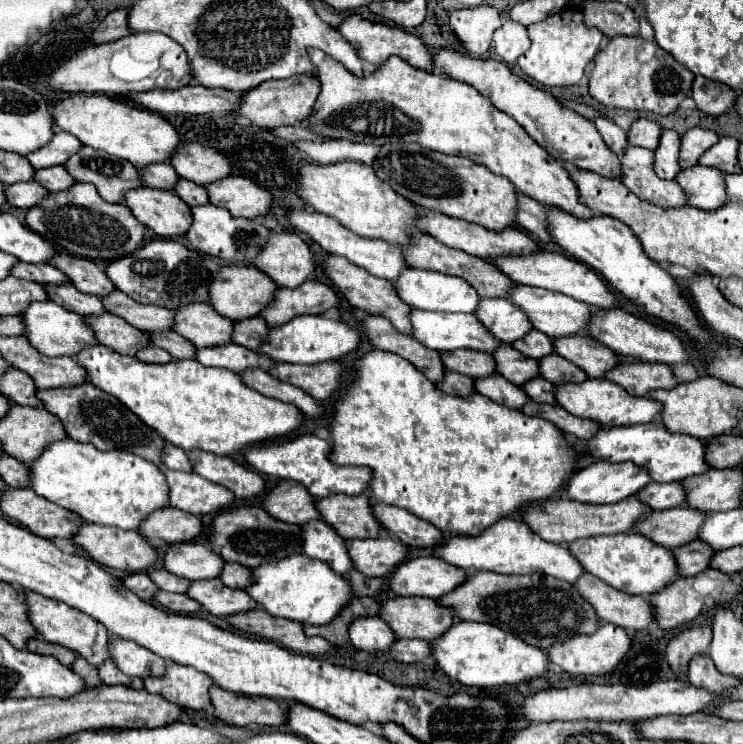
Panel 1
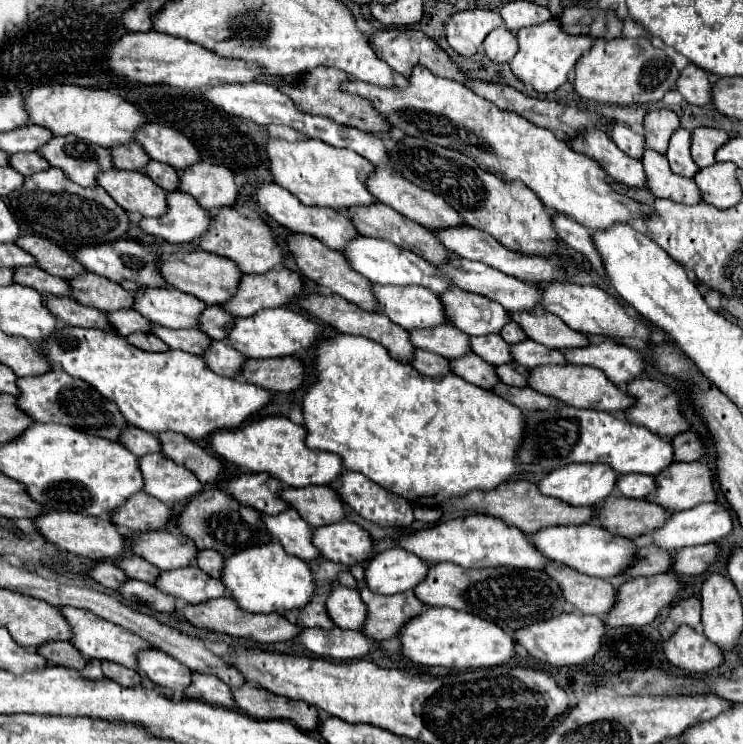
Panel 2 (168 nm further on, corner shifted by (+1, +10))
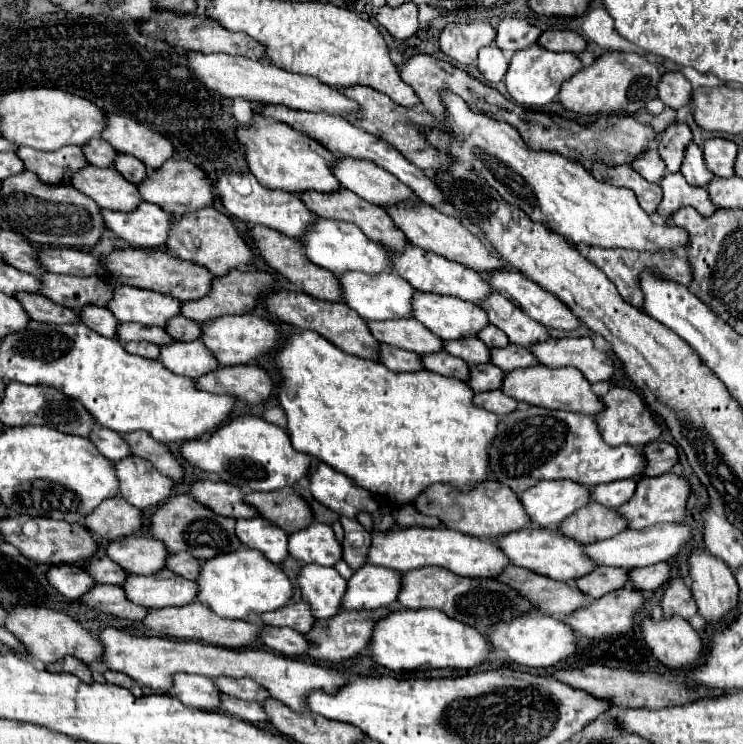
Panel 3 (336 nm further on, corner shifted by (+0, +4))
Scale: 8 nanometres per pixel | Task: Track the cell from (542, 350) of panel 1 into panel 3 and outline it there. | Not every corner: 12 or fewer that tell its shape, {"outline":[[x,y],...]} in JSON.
{"outline":[[486,325],[478,335],[490,349],[506,347],[508,337],[494,325]]}

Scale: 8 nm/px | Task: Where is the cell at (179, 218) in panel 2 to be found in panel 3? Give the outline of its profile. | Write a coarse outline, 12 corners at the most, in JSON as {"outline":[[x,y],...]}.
{"outline":[[140,203],[102,209],[108,231],[132,247],[158,249],[172,215]]}

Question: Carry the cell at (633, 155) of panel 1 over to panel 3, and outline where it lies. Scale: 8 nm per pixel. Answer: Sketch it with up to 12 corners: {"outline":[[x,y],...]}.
{"outline":[[666,173],[660,181],[664,199],[658,215],[670,215],[686,205],[704,217],[718,209],[706,187],[688,185],[682,173]]}

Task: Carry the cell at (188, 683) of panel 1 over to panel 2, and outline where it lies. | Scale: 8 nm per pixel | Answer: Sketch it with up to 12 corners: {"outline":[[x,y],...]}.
{"outline":[[191,673],[185,697],[229,709],[229,685],[209,673]]}

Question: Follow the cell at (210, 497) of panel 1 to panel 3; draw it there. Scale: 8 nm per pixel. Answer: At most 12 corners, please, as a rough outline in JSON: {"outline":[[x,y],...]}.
{"outline":[[138,457],[114,463],[120,495],[134,507],[162,505],[174,481]]}

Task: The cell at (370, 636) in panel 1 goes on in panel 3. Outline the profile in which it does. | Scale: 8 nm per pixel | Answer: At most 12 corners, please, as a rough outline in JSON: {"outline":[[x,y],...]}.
{"outline":[[304,565],[298,585],[316,619],[340,611],[346,579]]}

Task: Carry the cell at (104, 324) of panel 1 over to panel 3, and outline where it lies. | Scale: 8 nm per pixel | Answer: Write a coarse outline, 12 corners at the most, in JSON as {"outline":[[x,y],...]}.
{"outline":[[40,293],[16,295],[34,321],[78,323],[78,313]]}

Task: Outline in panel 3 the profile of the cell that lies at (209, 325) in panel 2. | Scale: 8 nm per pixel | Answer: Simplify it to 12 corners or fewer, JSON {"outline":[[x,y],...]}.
{"outline":[[182,317],[166,323],[166,333],[176,341],[200,337],[200,325]]}

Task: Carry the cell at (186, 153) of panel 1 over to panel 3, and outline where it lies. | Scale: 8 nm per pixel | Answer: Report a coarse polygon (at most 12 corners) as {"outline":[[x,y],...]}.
{"outline":[[104,111],[102,139],[150,169],[174,155],[150,127]]}

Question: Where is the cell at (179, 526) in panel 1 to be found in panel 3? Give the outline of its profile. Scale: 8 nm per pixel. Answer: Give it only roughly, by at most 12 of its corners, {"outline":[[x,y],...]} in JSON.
{"outline":[[120,497],[106,499],[84,527],[114,541],[142,529],[142,513]]}

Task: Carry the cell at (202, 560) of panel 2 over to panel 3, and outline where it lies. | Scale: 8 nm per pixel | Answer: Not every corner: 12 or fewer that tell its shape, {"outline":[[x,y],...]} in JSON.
{"outline":[[190,553],[168,555],[166,569],[194,581],[200,561]]}

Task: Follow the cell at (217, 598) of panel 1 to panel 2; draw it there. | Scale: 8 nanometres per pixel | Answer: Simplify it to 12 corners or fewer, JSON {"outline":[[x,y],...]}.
{"outline":[[197,565],[163,571],[155,585],[193,605],[225,595]]}

